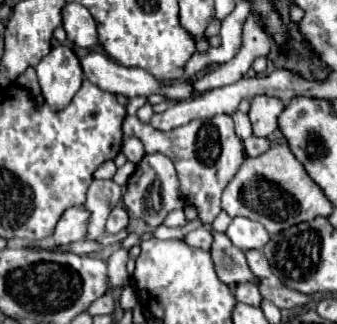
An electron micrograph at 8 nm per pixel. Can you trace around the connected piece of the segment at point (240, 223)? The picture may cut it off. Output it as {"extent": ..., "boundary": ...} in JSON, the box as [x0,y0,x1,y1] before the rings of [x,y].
{"extent":[226,217,270,251],"boundary":[[[234,217],[230,227],[226,229],[226,235],[242,251],[262,249],[270,239],[264,225],[258,225],[258,221],[250,221],[246,217]]]}

